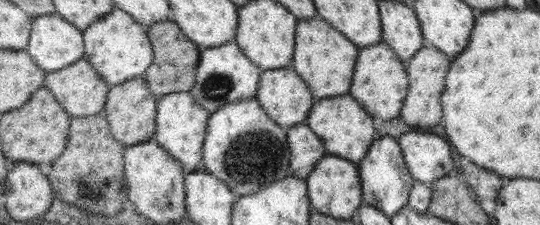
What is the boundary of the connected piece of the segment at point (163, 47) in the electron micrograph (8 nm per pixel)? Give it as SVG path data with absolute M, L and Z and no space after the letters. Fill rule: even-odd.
M173 20L152 24L146 30L155 50L155 60L143 75L147 79L151 92L159 99L169 93L191 91L197 80L197 69L203 48L192 41Z

